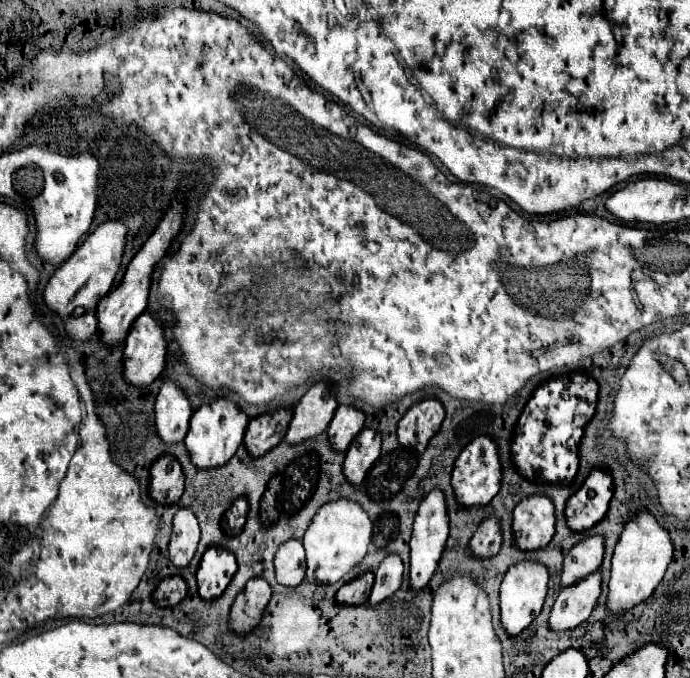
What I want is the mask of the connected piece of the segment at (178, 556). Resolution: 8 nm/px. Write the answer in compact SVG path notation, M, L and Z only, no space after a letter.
M179 508L173 518L173 532L169 542L169 560L177 568L185 568L195 556L199 544L199 524L191 508Z

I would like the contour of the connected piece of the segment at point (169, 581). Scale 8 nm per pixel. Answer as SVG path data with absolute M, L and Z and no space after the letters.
M169 576L165 578L153 592L153 602L159 608L169 608L179 604L187 594L187 584L179 576Z

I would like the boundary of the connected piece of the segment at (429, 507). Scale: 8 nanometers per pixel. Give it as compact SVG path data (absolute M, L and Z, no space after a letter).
M433 490L421 502L419 512L417 512L417 518L415 518L415 524L413 524L413 538L411 538L411 574L409 574L409 582L411 582L411 590L415 594L423 592L423 588L427 588L431 576L435 574L437 564L441 560L441 554L445 550L447 536L449 536L449 518L447 518L447 508L445 508L445 500L443 500L443 492L441 490Z

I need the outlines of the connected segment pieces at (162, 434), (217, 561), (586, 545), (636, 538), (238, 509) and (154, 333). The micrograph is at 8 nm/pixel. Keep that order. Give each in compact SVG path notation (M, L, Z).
M165 382L155 402L157 436L167 444L183 442L189 430L189 418L191 418L189 398L179 386L175 386L173 382Z
M209 548L199 564L197 570L197 584L199 596L203 600L215 600L231 582L231 576L237 572L237 560L231 552L223 548Z
M585 538L571 548L565 556L563 570L561 570L561 586L571 586L589 576L591 572L599 570L603 560L603 538Z
M639 512L631 522L627 522L613 554L613 568L609 578L609 594L607 594L607 610L611 614L623 614L625 610L647 600L657 584L663 580L665 570L673 558L673 544L657 520L649 512Z
M239 498L227 512L225 512L225 522L227 522L227 532L225 534L239 534L247 516L247 502Z
M143 312L127 340L123 350L123 378L135 388L147 388L165 366L165 338L161 324L149 314Z

